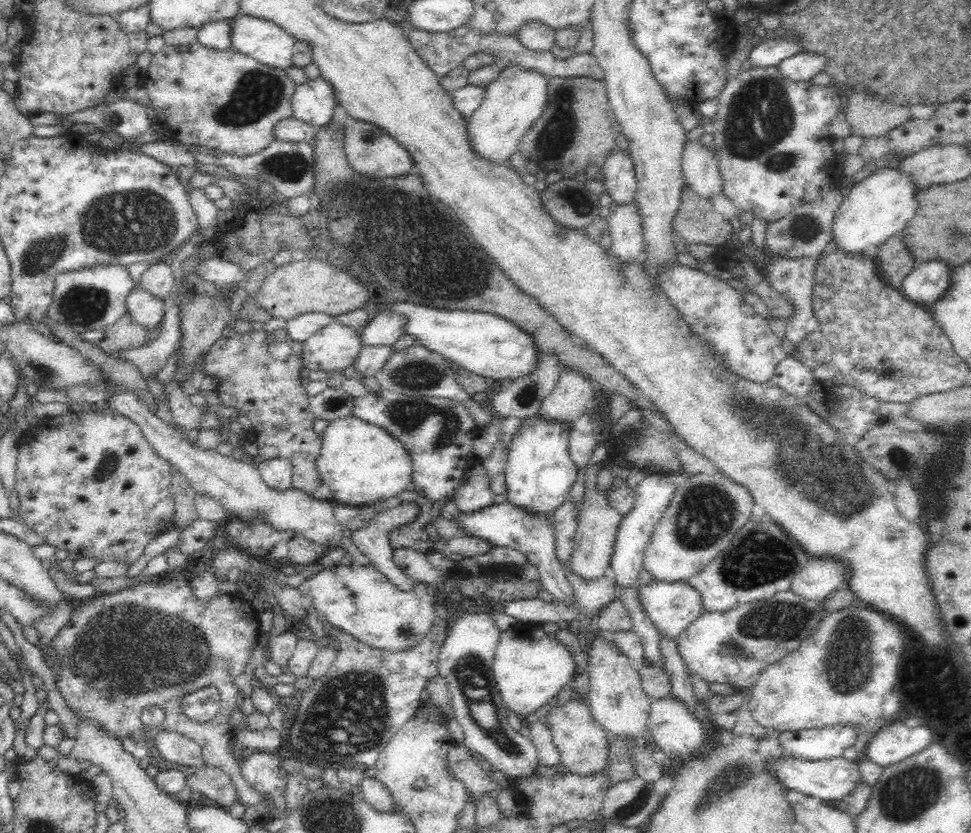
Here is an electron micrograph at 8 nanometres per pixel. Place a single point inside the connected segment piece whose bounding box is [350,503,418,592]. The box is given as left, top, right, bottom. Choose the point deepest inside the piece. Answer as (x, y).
(373, 541)

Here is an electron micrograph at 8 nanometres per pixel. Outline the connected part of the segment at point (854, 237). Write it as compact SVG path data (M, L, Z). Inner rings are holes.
M888 167L877 171L861 183L854 184L834 214L830 242L842 251L856 255L870 246L881 247L890 237L902 232L916 214L918 203L914 194L918 190L912 179L896 168Z

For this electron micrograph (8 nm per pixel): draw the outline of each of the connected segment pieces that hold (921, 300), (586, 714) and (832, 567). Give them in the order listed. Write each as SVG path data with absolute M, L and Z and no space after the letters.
M931 260L916 262L898 288L906 298L928 307L938 300L948 288L948 268L946 262Z
M574 696L564 704L556 704L550 708L544 719L546 719L546 727L551 730L550 735L554 746L558 749L560 763L570 772L588 776L594 772L604 771L609 740L606 739L606 733L602 731L602 727L594 723L594 717L590 715L590 707L581 697Z
M809 557L806 566L794 575L789 589L802 598L822 601L834 590L845 587L846 581L846 565L842 561Z

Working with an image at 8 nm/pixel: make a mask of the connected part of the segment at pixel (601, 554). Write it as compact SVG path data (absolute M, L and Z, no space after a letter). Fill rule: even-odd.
M588 464L585 468L587 471L583 485L584 504L579 512L578 530L568 564L578 577L594 580L604 575L606 568L610 565L613 546L623 517L615 508L610 506L609 500L604 496L604 493L597 489L598 466Z

